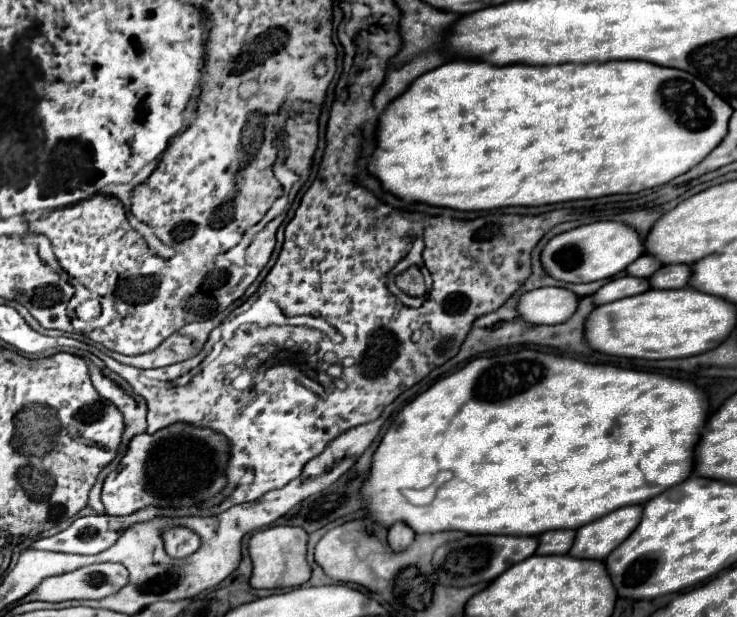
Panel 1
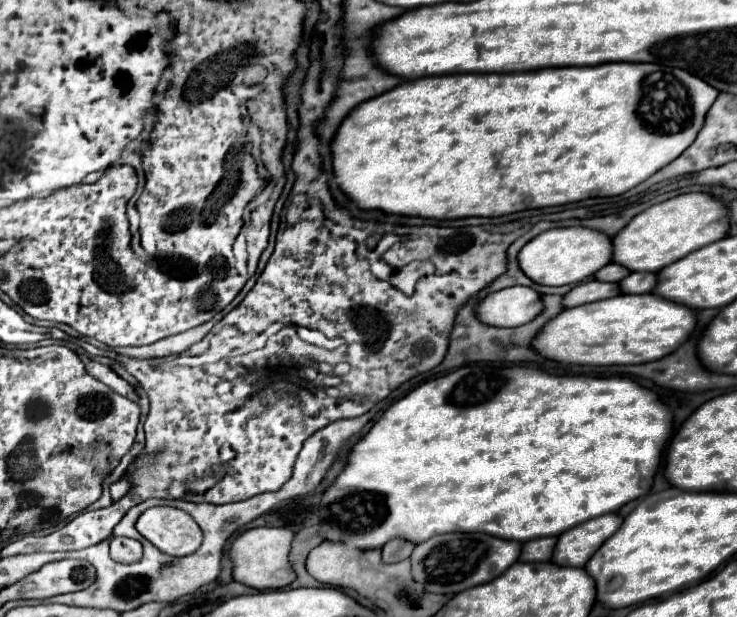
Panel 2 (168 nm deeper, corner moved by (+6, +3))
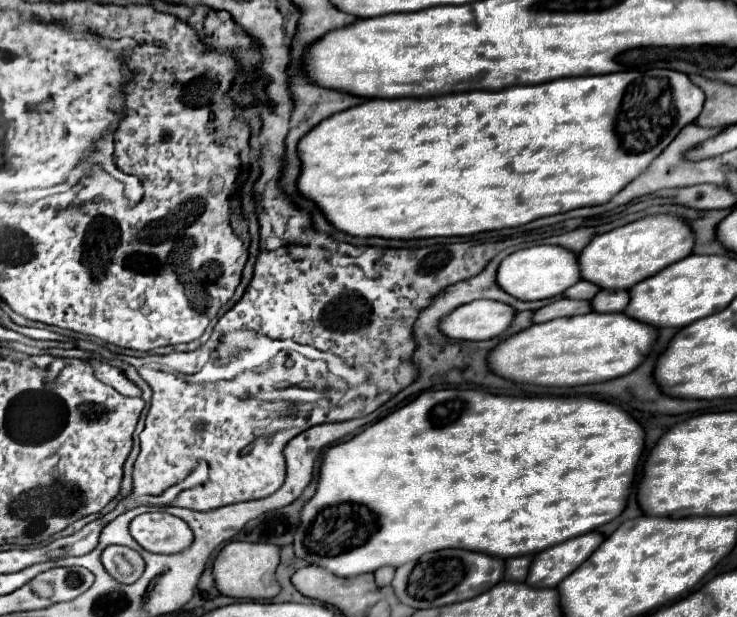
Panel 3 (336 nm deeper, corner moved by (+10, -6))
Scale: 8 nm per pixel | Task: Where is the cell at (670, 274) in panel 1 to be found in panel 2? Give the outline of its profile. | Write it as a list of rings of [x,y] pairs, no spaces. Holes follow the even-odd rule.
[[[637,271],[625,277],[621,283],[623,293],[651,293],[657,285],[657,273],[647,273],[647,271]]]

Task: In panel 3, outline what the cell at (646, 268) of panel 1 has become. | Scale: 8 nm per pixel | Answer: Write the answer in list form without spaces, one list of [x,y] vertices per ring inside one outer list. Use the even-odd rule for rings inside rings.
[[[577,282],[571,286],[571,290],[565,290],[565,298],[577,298],[577,300],[591,300],[595,294],[599,292],[599,288],[591,282]]]

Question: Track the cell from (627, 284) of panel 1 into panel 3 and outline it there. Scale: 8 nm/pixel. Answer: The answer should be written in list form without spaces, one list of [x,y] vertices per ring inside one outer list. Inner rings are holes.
[[[559,298],[543,308],[539,308],[531,322],[533,324],[541,324],[541,322],[549,322],[555,318],[563,318],[563,316],[577,316],[577,314],[589,314],[591,306],[587,300],[569,300],[569,298]]]

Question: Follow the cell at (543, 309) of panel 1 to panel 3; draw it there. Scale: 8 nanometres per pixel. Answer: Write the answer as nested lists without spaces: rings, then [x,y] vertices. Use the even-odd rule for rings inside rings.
[[[473,300],[441,318],[441,332],[453,340],[489,340],[505,332],[515,310],[495,300]]]

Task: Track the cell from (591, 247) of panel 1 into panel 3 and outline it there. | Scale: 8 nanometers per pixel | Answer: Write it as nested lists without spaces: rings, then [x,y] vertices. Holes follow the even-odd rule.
[[[531,246],[509,254],[497,268],[497,284],[519,300],[545,300],[561,296],[567,288],[581,280],[577,254],[561,246]]]

